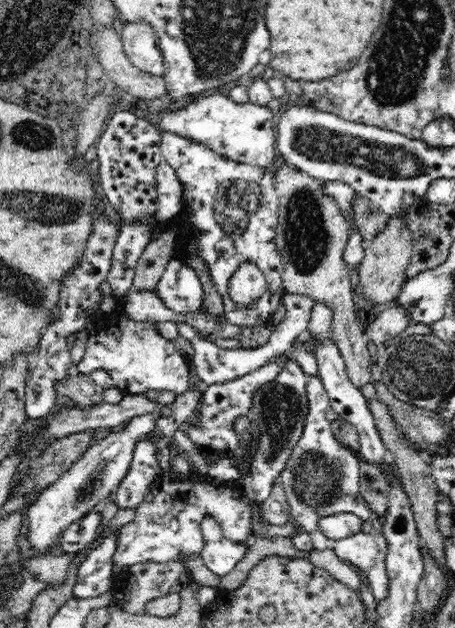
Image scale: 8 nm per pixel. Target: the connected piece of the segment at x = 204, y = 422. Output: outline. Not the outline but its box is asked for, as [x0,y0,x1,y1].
[179,353,295,465]

